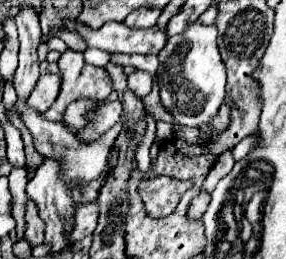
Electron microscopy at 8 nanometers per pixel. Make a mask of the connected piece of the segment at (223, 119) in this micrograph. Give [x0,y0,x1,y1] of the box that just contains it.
[212,104,230,136]

